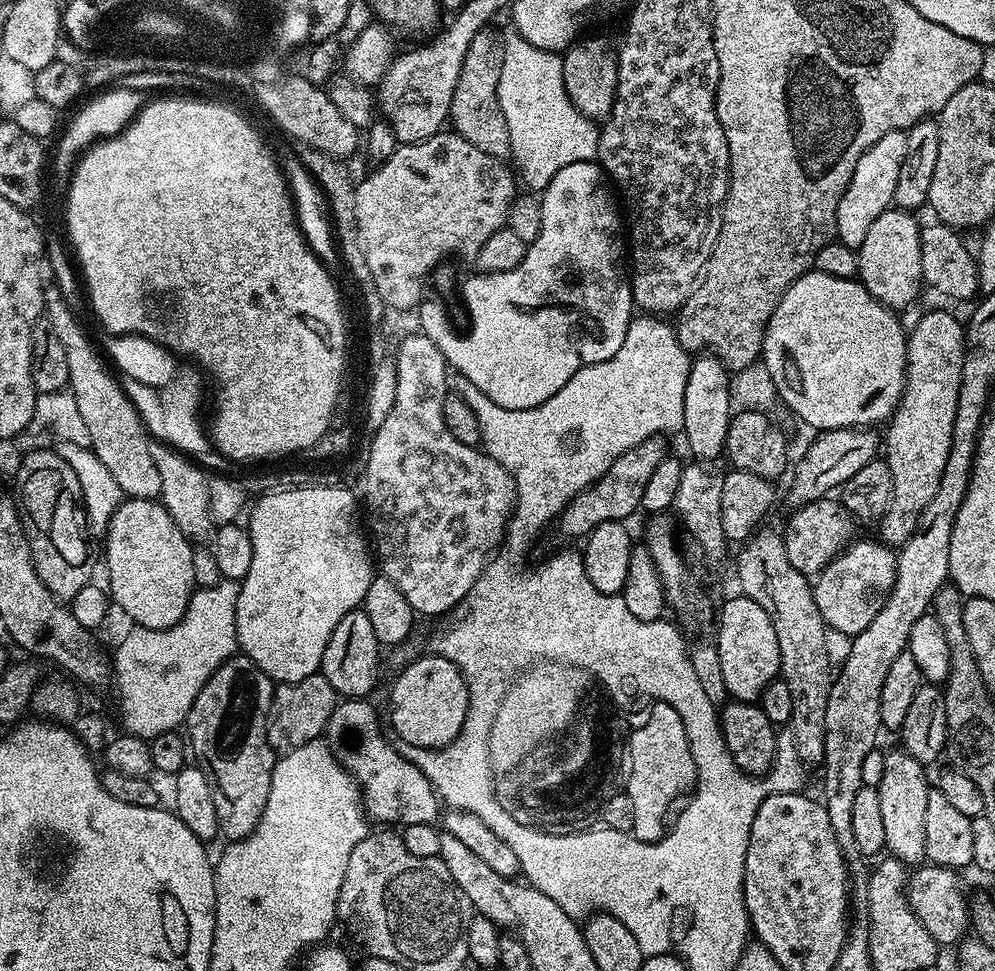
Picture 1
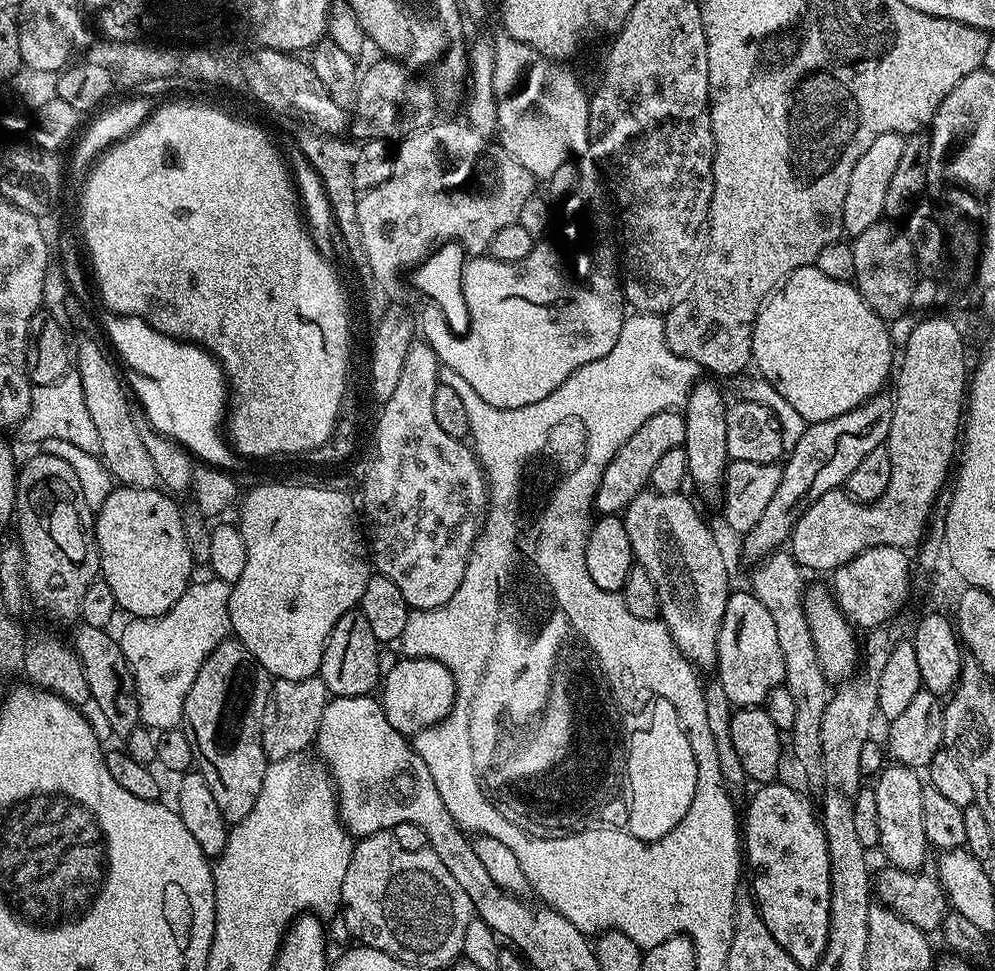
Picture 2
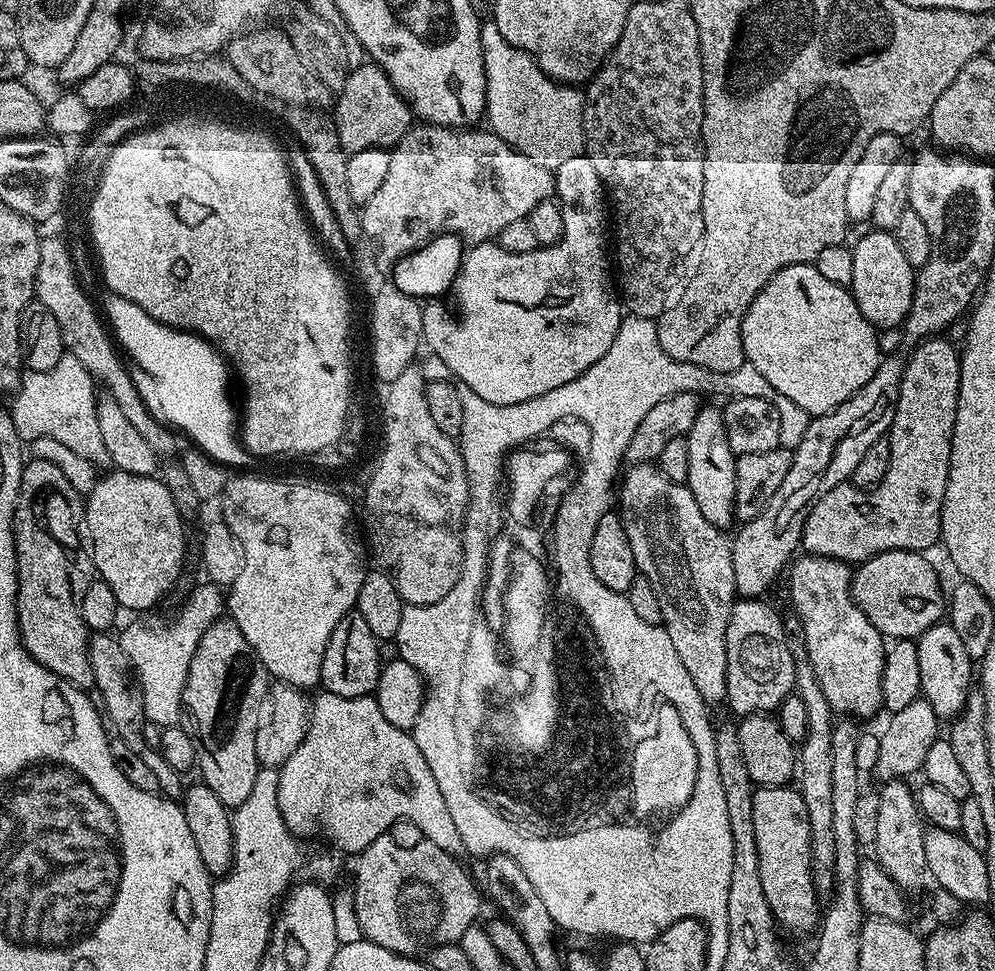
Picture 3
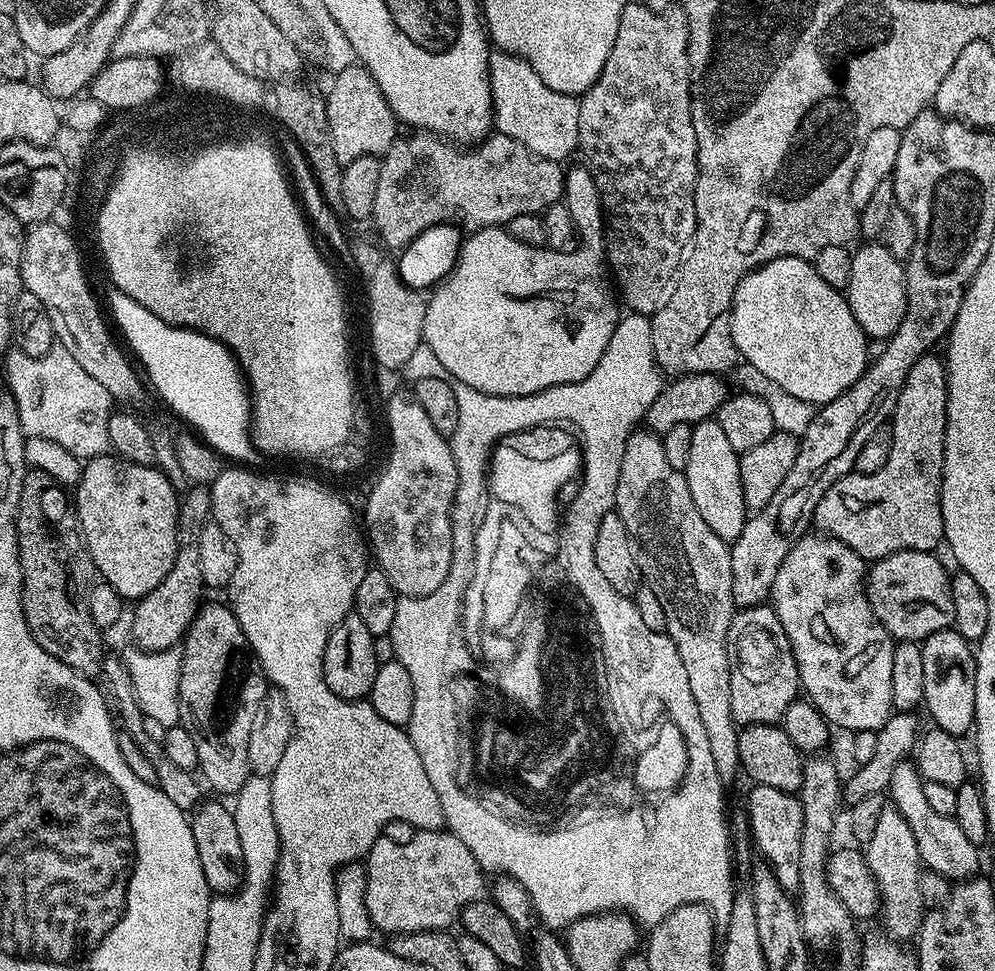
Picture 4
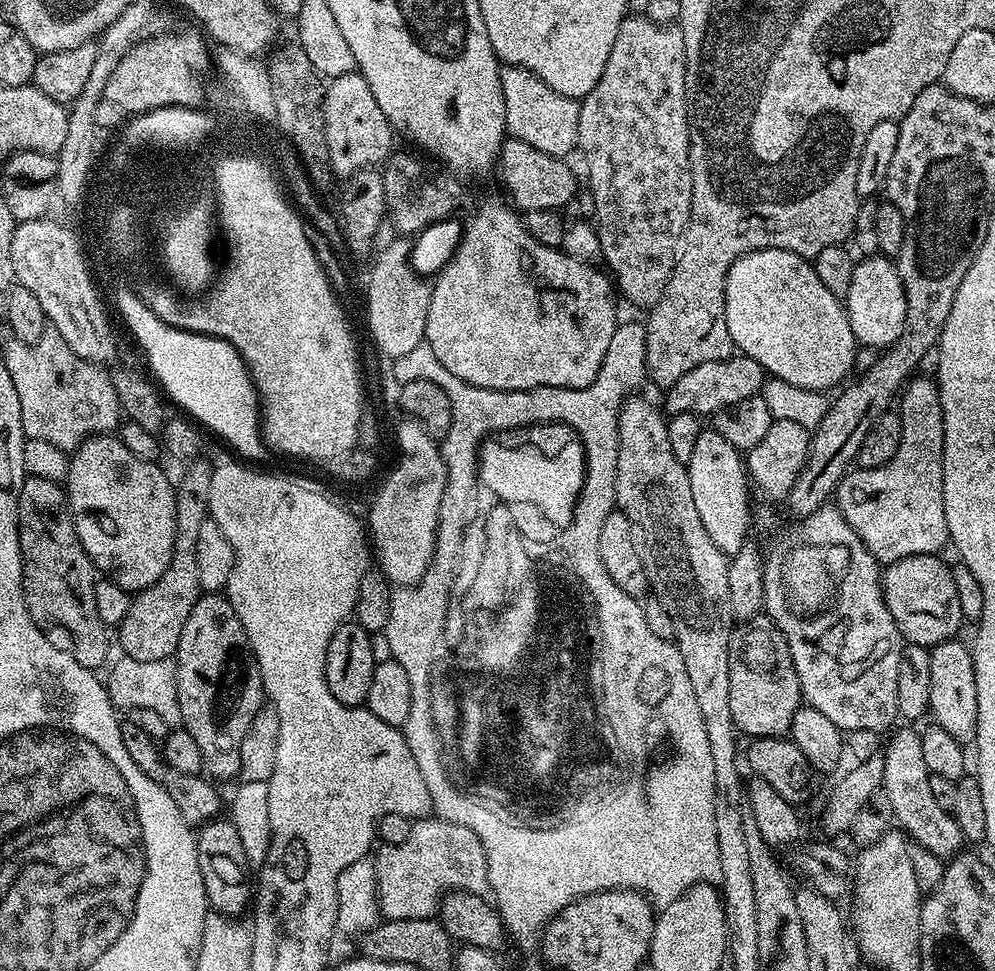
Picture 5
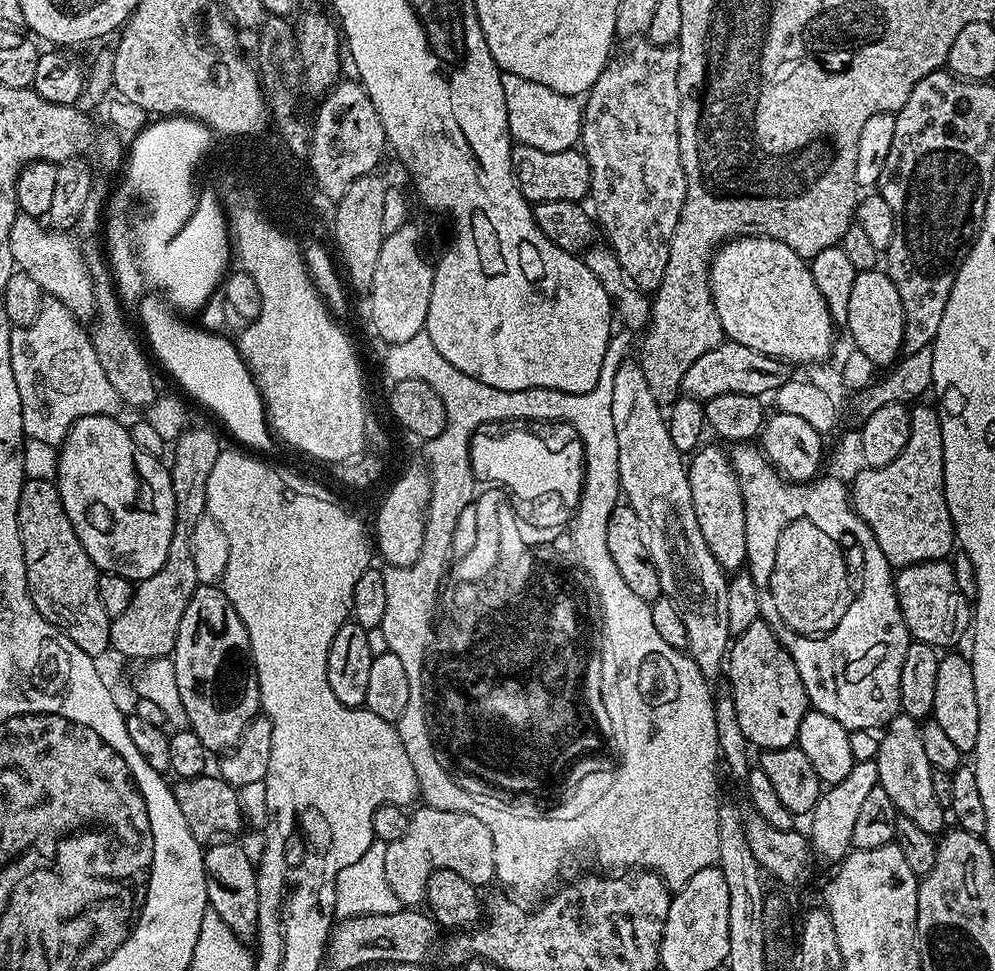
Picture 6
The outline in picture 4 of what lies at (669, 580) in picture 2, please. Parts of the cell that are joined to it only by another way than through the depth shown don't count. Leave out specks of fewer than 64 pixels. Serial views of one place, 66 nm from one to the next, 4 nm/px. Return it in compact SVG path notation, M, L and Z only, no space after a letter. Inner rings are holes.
M651 430L640 431L632 431L622 454L622 470L618 474L614 510L622 518L626 530L630 530L636 546L636 557L640 559L641 577L652 587L654 594L658 594L658 602L662 602L662 610L666 610L666 635L674 642L678 658L682 658L690 691L694 693L694 702L698 706L699 716L702 717L702 727L710 738L710 750L714 753L714 766L718 766L718 778L725 786L732 786L741 766L738 758L740 733L730 710L728 631L737 611L730 590L730 548L725 540L714 534L714 530L710 530L710 526L706 526L702 514L694 510L690 486L686 486L683 472L670 466L663 439Z

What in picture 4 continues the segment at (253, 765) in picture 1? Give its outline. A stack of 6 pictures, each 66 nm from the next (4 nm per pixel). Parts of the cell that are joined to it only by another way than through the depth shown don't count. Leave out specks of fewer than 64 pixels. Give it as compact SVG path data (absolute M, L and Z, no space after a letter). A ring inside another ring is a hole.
M205 603L192 619L184 634L180 652L180 719L182 727L190 730L194 743L198 746L198 772L203 783L208 784L224 798L235 797L250 775L250 730L254 726L254 714L264 695L270 690L260 659L254 654L238 618L227 603Z

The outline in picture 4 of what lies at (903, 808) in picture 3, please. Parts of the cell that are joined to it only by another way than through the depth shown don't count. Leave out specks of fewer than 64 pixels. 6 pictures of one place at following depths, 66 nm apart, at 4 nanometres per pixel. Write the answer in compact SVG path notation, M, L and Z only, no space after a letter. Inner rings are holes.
M885 807L882 818L878 818L874 838L866 845L866 859L880 891L879 915L884 916L883 931L894 940L908 942L911 936L913 939L919 933L926 915L922 893L918 890L922 865L918 842L914 842L914 830L910 830L910 822L906 822L895 807Z

